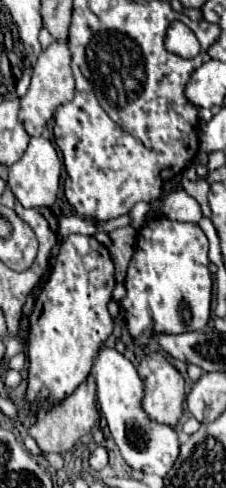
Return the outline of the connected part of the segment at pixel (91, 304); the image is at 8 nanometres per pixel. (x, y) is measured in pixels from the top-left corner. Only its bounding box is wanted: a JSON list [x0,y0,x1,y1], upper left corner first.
[29,235,115,407]

